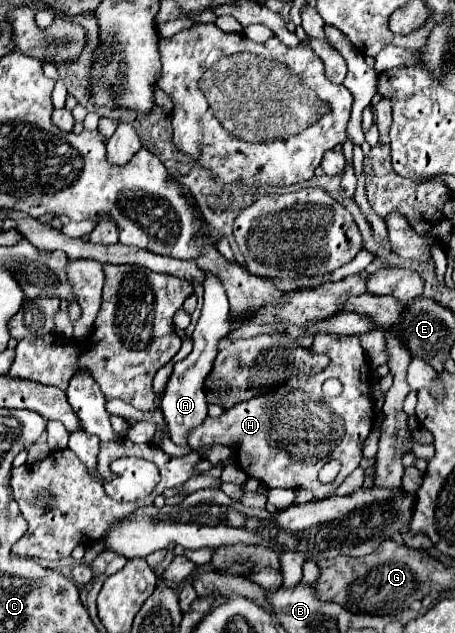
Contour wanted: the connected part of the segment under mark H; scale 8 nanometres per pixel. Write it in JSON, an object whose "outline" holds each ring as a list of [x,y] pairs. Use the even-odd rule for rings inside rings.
{"outline":[[[320,333],[314,337],[308,351],[314,351],[314,355],[326,355],[330,359],[328,367],[314,375],[298,375],[288,383],[282,383],[282,387],[270,387],[264,395],[256,395],[250,401],[224,409],[220,417],[206,417],[202,425],[190,431],[188,445],[198,449],[210,443],[234,443],[240,469],[266,487],[292,491],[306,489],[312,491],[316,499],[334,493],[360,465],[362,443],[374,427],[376,413],[372,403],[370,367],[358,337],[330,337]],[[330,377],[342,383],[342,393],[338,397],[326,397],[322,393],[322,383]],[[330,459],[338,459],[342,471],[332,483],[324,485],[318,481],[318,471]]]}

